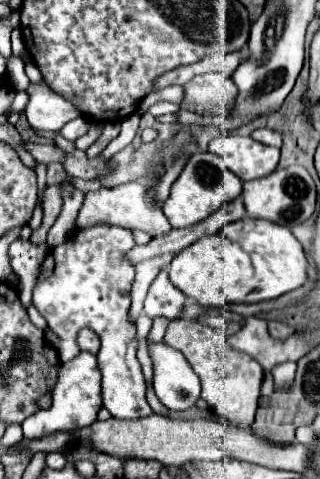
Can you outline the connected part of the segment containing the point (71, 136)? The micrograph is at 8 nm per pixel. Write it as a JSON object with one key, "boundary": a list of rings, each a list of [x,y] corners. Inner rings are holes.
{"boundary":[[[76,118],[76,120],[72,120],[72,122],[68,122],[62,130],[60,130],[60,134],[66,138],[66,140],[76,140],[76,138],[80,138],[82,134],[86,134],[88,132],[88,126],[90,126],[90,122],[86,120],[86,118]]]}

